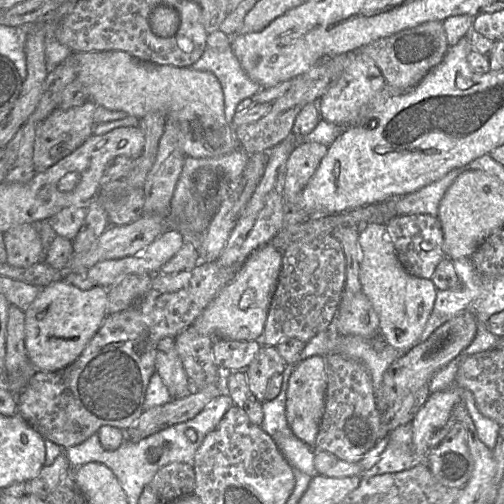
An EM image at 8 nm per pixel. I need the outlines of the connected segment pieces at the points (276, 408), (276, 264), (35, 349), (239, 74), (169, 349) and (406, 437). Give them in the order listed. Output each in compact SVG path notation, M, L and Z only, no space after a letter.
M287 364L283 371L283 382L278 396L262 403L262 429L275 440L277 434L292 434L286 415L286 393L294 366Z
M270 242L255 250L235 278L219 292L191 326L199 334L213 339L259 341L278 284L282 256L282 252Z
M64 279L41 288L38 296L24 311L25 347L31 364L37 371L54 372L72 364L83 352L86 345L99 330L107 315L108 290L95 285L89 290L81 290Z
M207 46L202 56L190 67L195 70L212 72L218 78L224 95L224 114L229 124L232 123L238 104L246 98L253 98L261 89L261 86L245 73L230 47L214 49Z
M173 337L158 342L155 367L173 399L186 397L192 392Z
M412 423L400 425L387 435L387 445L379 460L368 470L363 470L361 477L399 472L413 467L417 463L413 443Z

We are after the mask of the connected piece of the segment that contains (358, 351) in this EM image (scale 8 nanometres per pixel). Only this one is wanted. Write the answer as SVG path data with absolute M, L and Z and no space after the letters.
M331 323L328 329L318 333L306 343L300 354L299 361L315 355L325 357L328 354L341 354L362 362L371 375L377 405L378 407L384 408L382 389L384 373L389 366L402 355L400 351L393 348L380 335L373 338L360 335L342 335L335 330L334 325Z

